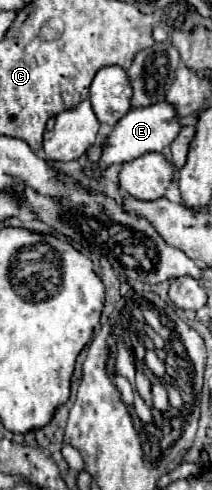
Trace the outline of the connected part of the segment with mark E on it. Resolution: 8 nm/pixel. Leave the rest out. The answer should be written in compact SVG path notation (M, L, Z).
M159 102L159 104L147 106L147 108L133 108L133 110L129 110L129 114L125 114L113 126L113 130L103 140L99 168L105 170L111 164L123 164L123 162L129 162L133 158L139 158L147 152L161 152L163 146L169 146L175 140L179 128L181 126L179 126L179 118L175 114L175 108L167 102Z

